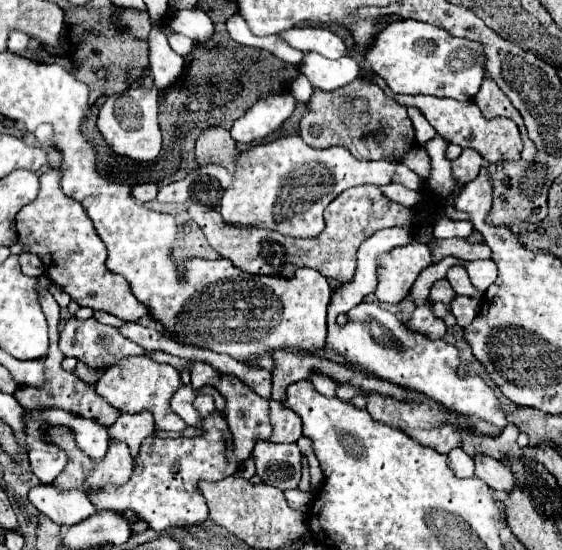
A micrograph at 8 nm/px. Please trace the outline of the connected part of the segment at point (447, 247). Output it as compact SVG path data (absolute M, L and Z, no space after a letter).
M451 238L439 242L439 246L433 248L433 262L441 262L445 256L453 256L459 260L479 260L479 258L491 258L491 250L487 244L469 244L467 238Z

